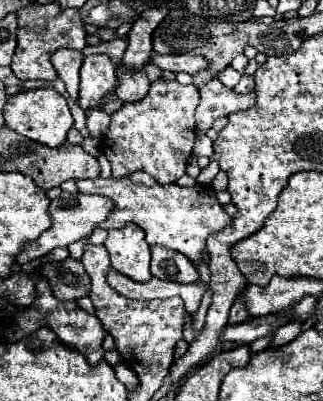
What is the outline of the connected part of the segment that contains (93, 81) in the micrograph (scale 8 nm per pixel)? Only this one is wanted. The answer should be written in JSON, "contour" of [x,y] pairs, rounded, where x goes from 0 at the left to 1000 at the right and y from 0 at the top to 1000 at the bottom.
{"contour":[[[279,137],[248,172],[248,237],[241,262],[260,277],[303,267],[310,247],[347,232],[359,217],[353,157],[328,137]]]}

